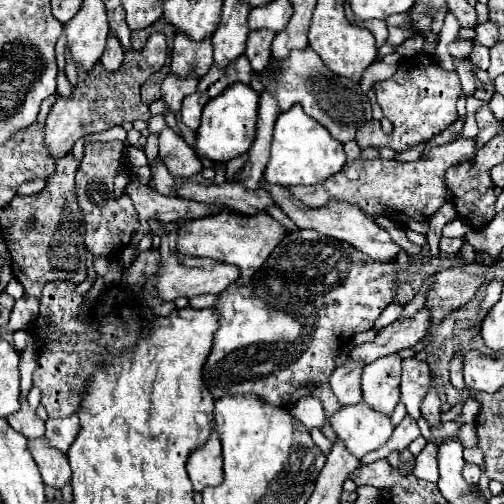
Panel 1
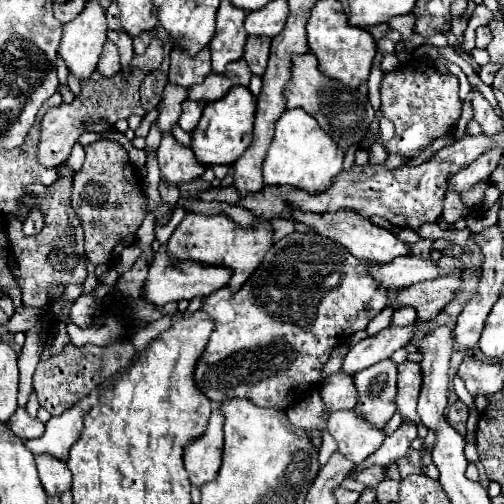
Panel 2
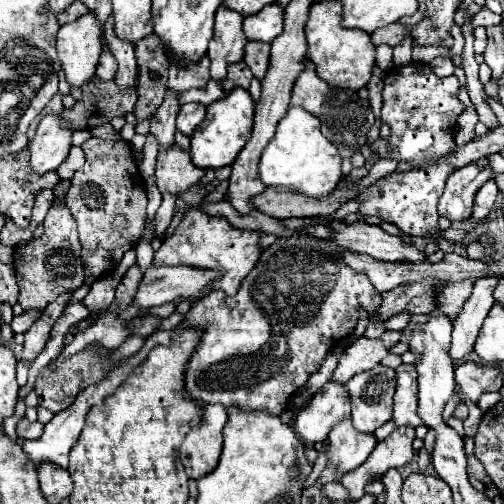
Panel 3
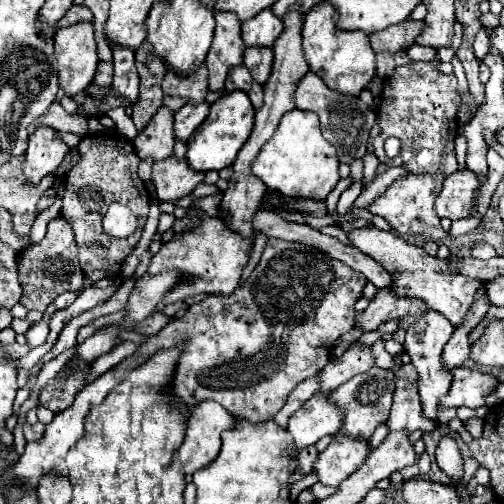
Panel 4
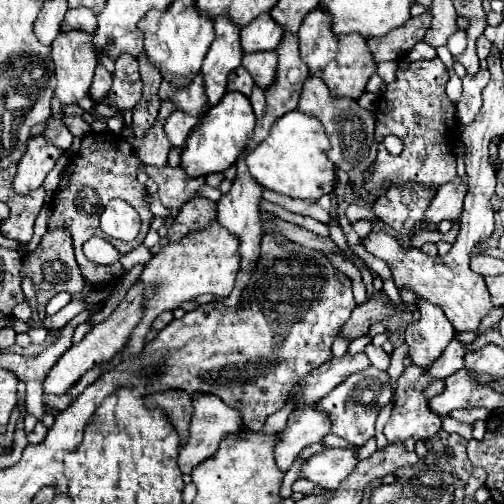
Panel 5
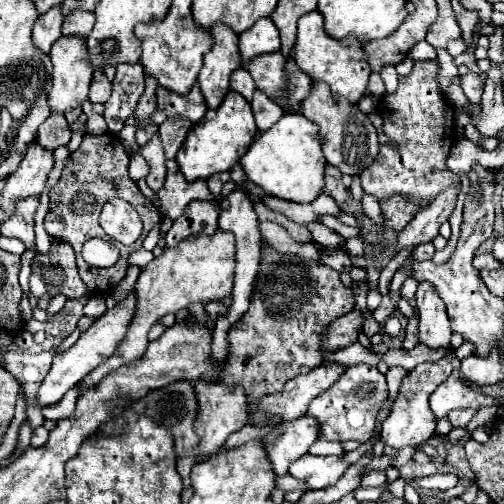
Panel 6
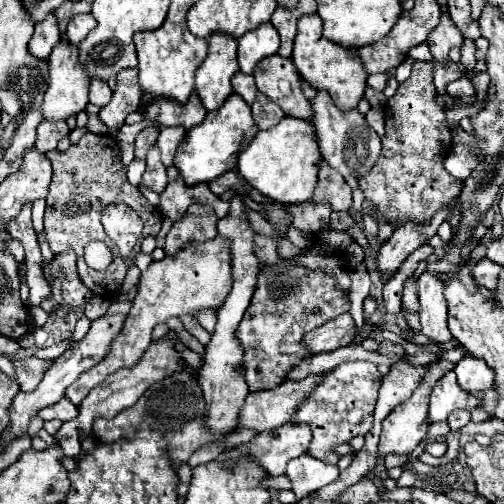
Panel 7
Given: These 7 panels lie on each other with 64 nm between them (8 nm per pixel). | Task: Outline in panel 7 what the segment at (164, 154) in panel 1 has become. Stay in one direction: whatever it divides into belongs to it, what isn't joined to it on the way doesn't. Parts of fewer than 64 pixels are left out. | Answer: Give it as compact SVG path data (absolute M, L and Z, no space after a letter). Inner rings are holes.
M134 158L132 163L130 163L130 165L127 167L127 178L130 184L138 187L145 169L145 161ZM180 176L174 182L168 182L166 190L160 194L160 205L158 208L166 218L172 222L180 220L186 212L186 208L194 202L200 204L210 204L218 219L223 218L229 210L229 201L221 200L214 196L208 188L208 184L200 182L196 186L188 186Z

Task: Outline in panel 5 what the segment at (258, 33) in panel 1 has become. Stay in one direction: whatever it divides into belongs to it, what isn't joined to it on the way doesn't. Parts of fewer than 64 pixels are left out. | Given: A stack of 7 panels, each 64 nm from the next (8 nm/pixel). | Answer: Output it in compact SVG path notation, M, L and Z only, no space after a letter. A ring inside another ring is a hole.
M250 52L250 54L244 54L244 60L242 60L242 66L250 72L254 82L262 90L266 90L274 82L276 64L278 64L276 52Z

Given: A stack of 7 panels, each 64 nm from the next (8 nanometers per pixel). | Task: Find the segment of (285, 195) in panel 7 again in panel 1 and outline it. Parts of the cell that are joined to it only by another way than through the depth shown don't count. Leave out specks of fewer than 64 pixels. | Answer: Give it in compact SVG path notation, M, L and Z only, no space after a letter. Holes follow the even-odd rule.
M294 104L288 112L282 112L274 126L274 138L272 138L272 156L266 166L264 178L270 184L280 186L314 186L324 182L328 176L340 172L340 168L346 162L344 148L338 140L330 136L330 132L318 122L312 120L300 104Z

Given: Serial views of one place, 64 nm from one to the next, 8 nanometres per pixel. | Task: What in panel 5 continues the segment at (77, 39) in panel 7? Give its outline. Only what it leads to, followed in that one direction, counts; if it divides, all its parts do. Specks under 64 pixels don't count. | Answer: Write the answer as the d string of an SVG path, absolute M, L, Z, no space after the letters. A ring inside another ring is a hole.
M70 8L62 22L62 30L86 30L92 34L96 30L96 14L90 8Z

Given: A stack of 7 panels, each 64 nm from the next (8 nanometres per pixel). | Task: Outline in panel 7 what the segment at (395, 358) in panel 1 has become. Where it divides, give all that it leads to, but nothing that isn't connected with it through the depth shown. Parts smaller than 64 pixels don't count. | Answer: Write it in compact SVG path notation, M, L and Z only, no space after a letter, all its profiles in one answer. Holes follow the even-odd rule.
M346 362L326 374L324 382L312 392L300 410L296 412L294 422L308 422L312 426L312 444L308 454L328 464L336 464L338 456L332 454L332 448L352 440L354 436L366 436L372 428L372 414L378 398L378 390L382 384L382 374L372 362Z

